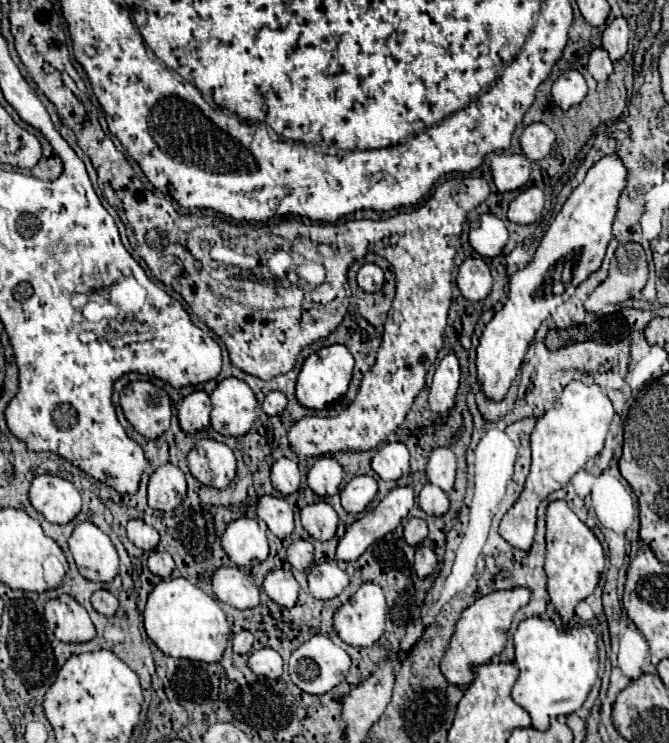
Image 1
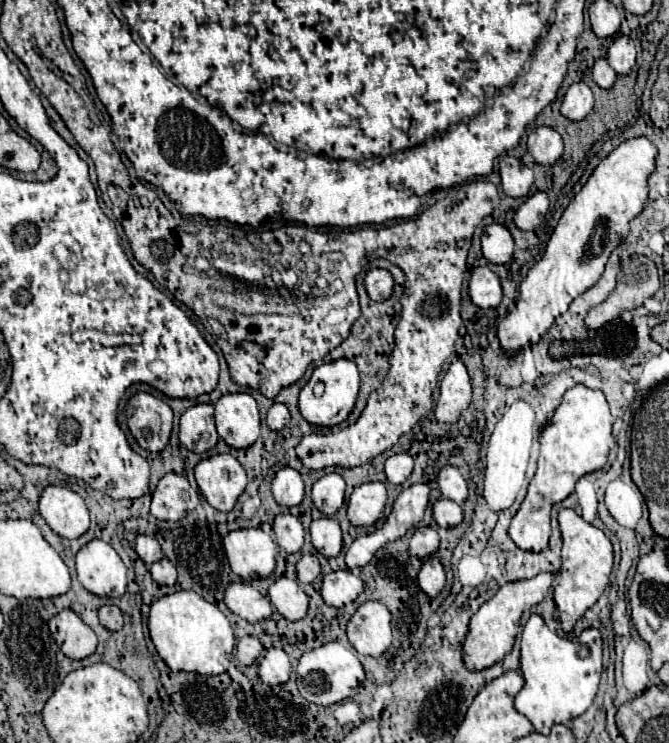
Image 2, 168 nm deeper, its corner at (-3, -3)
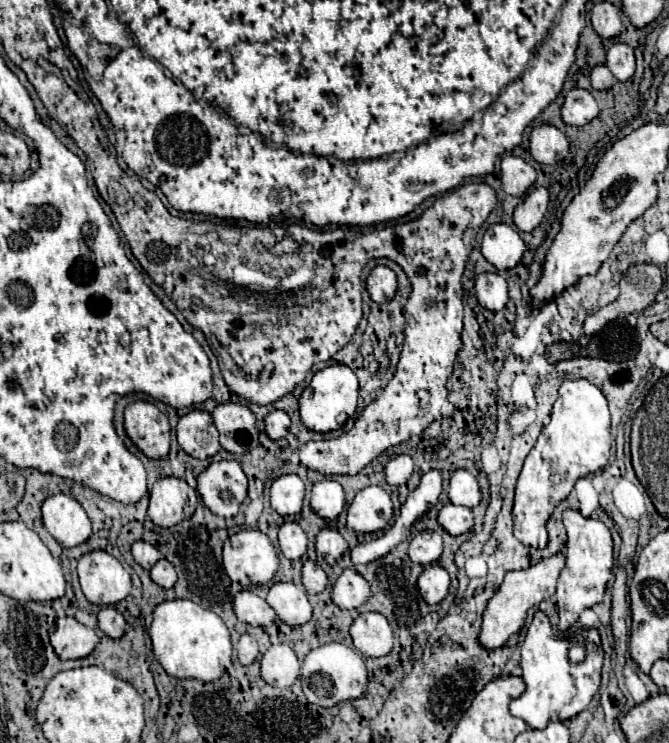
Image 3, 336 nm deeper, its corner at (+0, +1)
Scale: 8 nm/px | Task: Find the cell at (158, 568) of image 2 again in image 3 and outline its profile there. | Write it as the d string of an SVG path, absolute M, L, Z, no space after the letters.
M166 558L158 560L158 562L152 566L150 576L152 576L152 580L154 580L158 586L162 586L162 588L172 588L172 586L176 584L176 570L174 570L174 566L172 566Z

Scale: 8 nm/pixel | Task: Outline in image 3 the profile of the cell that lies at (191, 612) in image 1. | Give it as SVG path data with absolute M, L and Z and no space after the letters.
M164 600L152 612L152 626L148 630L152 638L152 650L162 668L176 678L196 678L212 682L220 678L230 662L232 642L230 630L224 620L212 610L202 608L192 600Z

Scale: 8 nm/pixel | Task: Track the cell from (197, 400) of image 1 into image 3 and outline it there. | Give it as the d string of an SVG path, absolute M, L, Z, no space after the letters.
M190 410L178 420L176 436L180 448L194 458L208 458L220 450L218 430L204 410Z

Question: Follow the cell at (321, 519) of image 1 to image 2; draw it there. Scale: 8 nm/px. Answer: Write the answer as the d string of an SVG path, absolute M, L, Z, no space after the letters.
M333 518L313 520L309 532L311 532L311 542L313 542L315 550L319 554L323 554L325 558L335 558L341 552L341 548L343 548L341 528Z

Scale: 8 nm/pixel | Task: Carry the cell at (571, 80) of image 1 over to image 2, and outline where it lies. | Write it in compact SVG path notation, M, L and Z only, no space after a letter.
M579 82L579 84L571 84L565 98L563 98L563 104L561 104L561 114L569 120L583 120L589 116L589 112L593 110L593 92L591 88L585 84L585 82Z

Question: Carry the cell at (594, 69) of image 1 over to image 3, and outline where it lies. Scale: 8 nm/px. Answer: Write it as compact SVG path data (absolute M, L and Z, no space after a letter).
M604 64L596 66L592 70L590 78L592 78L592 88L596 88L596 90L608 90L616 82L616 78L612 76L612 72Z

